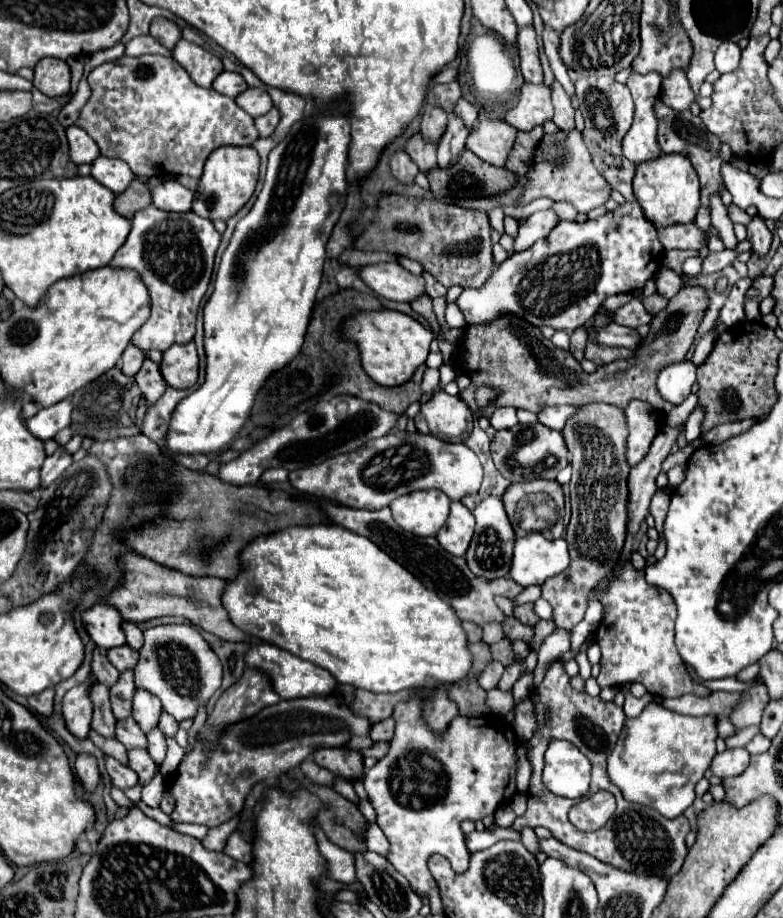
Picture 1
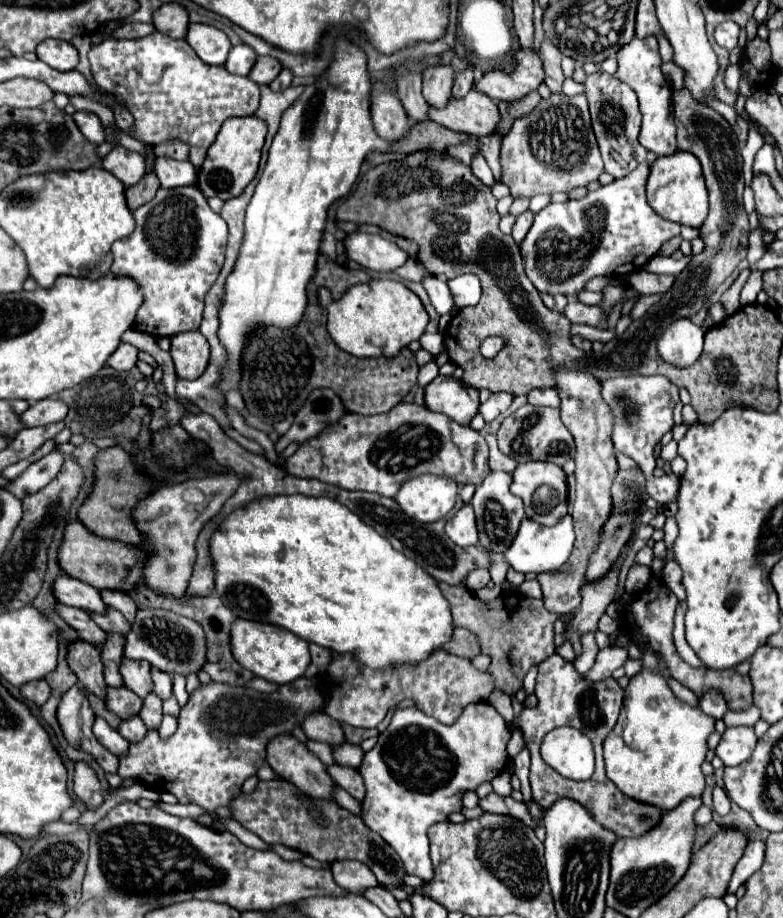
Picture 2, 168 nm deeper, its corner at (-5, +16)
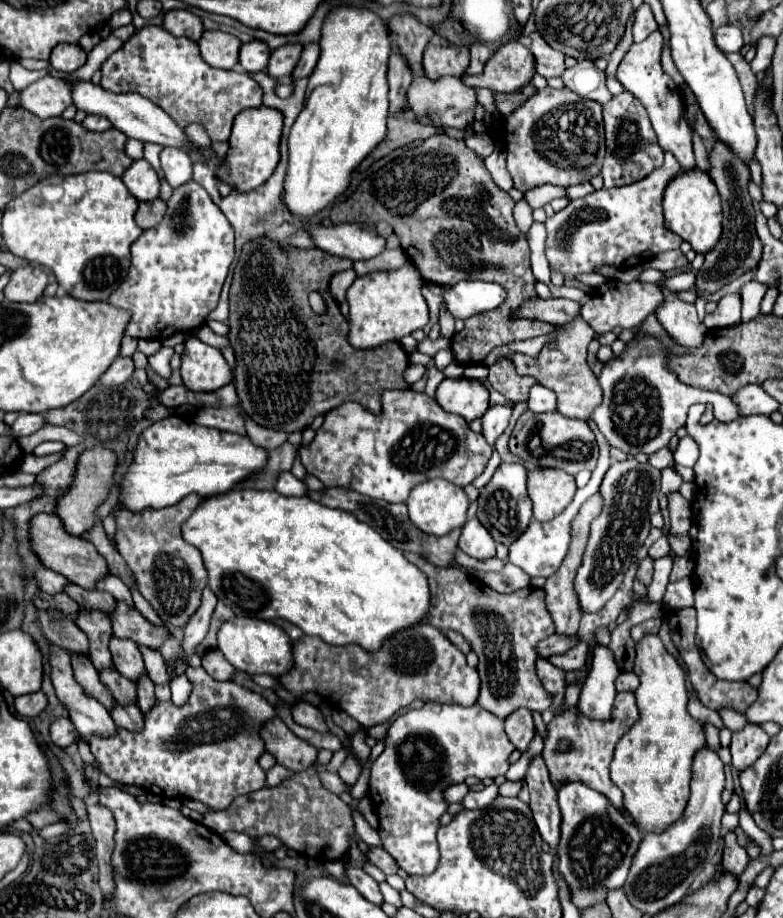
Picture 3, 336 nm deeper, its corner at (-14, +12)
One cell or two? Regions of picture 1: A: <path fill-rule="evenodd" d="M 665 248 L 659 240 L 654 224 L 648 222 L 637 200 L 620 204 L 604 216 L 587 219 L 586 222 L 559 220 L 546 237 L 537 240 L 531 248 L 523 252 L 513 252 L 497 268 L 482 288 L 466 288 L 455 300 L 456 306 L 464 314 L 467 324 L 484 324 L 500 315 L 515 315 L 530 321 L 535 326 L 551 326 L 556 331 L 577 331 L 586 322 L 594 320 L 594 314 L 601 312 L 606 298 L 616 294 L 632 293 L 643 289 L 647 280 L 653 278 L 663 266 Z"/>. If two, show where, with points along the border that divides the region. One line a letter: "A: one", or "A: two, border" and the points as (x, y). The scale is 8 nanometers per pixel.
A: one

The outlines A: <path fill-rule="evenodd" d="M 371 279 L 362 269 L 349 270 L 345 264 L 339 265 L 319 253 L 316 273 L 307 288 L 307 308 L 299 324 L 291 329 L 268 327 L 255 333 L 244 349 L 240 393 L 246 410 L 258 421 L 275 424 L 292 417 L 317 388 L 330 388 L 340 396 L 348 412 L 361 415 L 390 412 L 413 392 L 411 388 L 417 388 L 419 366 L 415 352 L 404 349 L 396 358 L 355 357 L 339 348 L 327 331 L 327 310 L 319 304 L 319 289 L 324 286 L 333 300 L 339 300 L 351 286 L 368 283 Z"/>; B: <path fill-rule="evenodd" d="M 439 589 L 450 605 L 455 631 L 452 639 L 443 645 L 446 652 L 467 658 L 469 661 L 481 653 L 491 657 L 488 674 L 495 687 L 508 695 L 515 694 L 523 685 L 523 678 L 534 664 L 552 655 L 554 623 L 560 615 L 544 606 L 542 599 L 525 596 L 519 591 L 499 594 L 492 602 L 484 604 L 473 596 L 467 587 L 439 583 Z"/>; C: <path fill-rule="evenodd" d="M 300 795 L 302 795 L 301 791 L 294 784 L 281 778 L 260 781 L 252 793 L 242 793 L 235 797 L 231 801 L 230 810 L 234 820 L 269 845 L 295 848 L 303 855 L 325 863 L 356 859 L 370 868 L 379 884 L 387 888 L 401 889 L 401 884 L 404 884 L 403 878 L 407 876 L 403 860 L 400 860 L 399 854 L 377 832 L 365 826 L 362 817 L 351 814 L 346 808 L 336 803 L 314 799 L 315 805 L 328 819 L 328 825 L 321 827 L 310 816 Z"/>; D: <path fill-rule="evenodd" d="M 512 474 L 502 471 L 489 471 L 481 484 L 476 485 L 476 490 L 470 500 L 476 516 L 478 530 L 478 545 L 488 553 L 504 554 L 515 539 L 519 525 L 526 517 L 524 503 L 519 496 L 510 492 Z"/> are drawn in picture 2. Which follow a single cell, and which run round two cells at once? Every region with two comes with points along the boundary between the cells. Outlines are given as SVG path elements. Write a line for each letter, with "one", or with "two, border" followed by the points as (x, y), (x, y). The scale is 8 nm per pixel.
A: one
B: two, border (456, 627), (466, 627), (472, 631), (478, 637), (482, 652)
C: one
D: one

